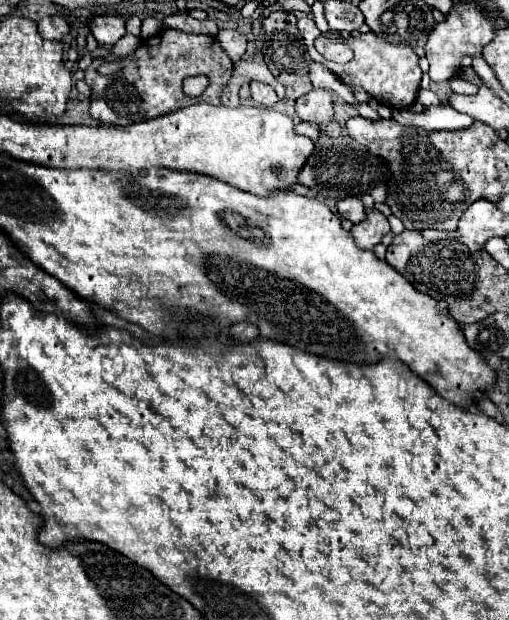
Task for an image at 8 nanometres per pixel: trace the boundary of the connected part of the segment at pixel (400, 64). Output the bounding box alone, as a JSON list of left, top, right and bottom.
[297,17,421,109]

